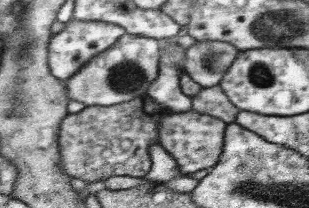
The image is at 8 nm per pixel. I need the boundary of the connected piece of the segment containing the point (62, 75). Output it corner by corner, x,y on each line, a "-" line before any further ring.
71,18
64,23
63,29
53,35
49,43
48,67
57,79
65,81
72,77
77,70
81,69
87,61
93,59
97,54
115,44
118,39
123,38
125,30
117,24
105,22
82,22

